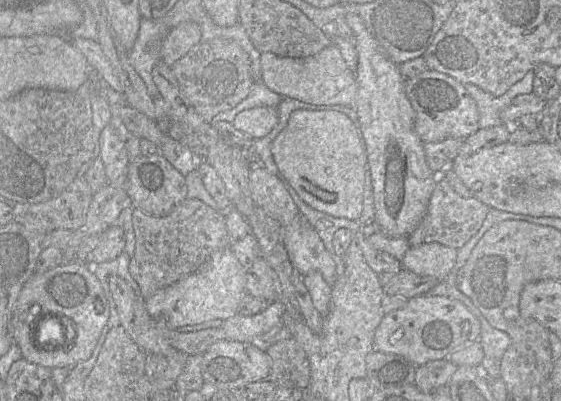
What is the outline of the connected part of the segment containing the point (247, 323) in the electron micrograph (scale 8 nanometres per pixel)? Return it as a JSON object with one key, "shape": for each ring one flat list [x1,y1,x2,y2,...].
{"shape":[[274,301,258,314,236,314,223,321,220,327,223,340,249,343,267,352,275,343,292,338,283,321,286,311,281,301]]}

